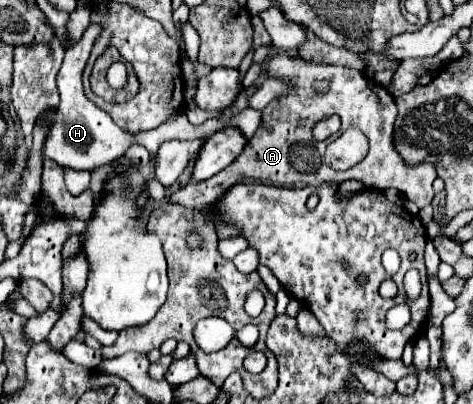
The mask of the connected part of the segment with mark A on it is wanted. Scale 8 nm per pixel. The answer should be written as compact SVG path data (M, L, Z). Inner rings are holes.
M277 48L272 59L268 59L266 63L266 71L270 77L280 77L288 81L294 89L284 97L272 101L262 111L260 129L250 139L248 149L244 149L244 153L240 153L240 157L234 163L230 163L226 169L222 169L220 173L216 173L206 181L190 181L186 187L182 187L170 197L172 203L180 203L184 207L198 211L208 211L214 205L214 201L226 193L228 187L240 183L242 179L262 179L286 187L294 187L294 185L320 187L324 183L340 185L346 179L358 179L370 189L372 187L398 189L408 201L416 203L420 209L432 203L434 199L432 183L436 179L436 169L430 163L406 167L404 161L398 157L398 153L392 149L392 125L396 119L396 105L394 105L394 97L384 87L374 85L372 81L368 83L368 77L364 77L356 69L346 69L338 65L312 65L300 57L294 57ZM314 81L328 81L330 83L328 91L318 93L314 89ZM328 115L338 115L342 119L340 131L328 137L326 141L314 141L314 137L310 135L312 125ZM348 127L356 127L368 137L370 151L364 157L364 161L350 167L348 171L334 171L324 163L324 149L332 139L342 135Z

